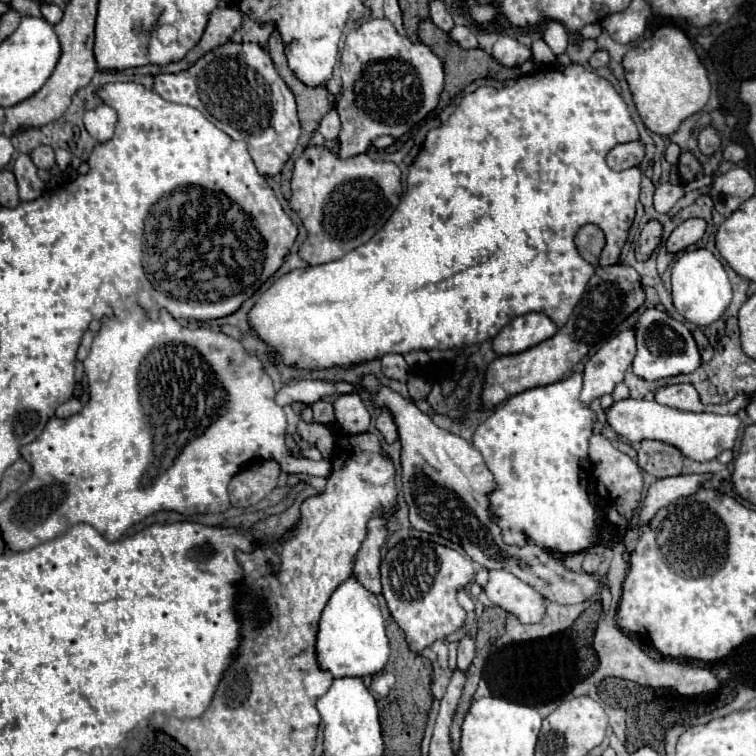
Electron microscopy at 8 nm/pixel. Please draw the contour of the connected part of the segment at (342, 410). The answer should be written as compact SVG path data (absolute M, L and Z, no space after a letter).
M342 394L334 402L336 422L346 434L366 432L370 426L370 412L358 394Z

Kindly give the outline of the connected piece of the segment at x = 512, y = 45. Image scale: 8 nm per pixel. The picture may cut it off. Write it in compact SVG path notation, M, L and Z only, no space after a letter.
M500 36L498 42L494 44L494 50L492 50L492 58L502 64L502 66L520 66L524 64L526 60L532 60L532 52L530 48L522 46L518 40L514 40L512 36Z

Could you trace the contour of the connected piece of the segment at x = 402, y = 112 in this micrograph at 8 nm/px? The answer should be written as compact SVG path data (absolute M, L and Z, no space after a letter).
M386 18L370 20L362 24L358 30L348 34L342 52L340 74L342 74L342 96L340 102L336 104L342 122L342 132L338 136L340 160L348 160L356 154L364 154L376 136L388 134L400 138L404 132L408 132L428 112L436 108L440 92L444 90L444 68L442 62L436 58L436 54L432 54L432 50L426 44L422 42L412 44L406 36L400 36L392 26L392 22Z

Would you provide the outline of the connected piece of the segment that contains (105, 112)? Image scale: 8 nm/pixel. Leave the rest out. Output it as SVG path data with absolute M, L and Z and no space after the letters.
M100 104L94 110L86 112L86 116L84 116L84 128L98 142L106 142L106 140L110 140L114 136L116 120L118 120L116 112L112 108L108 108L106 104Z

